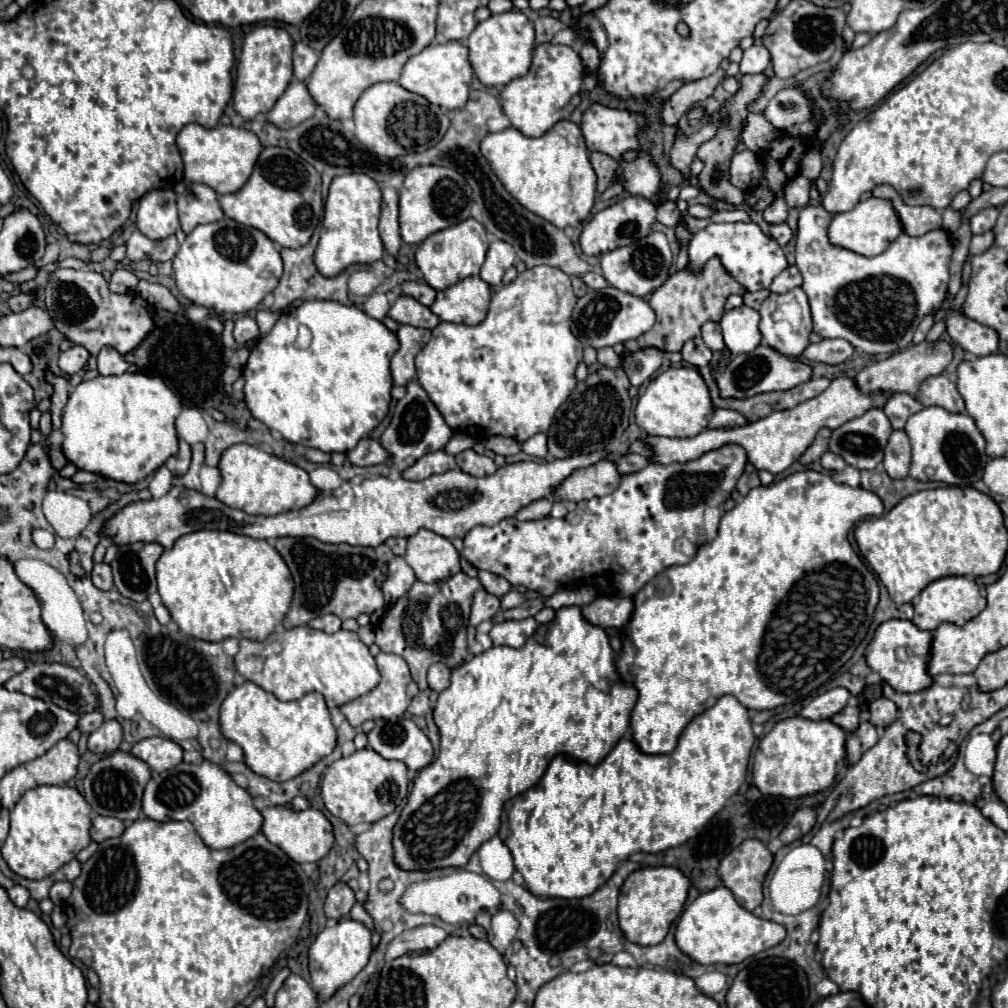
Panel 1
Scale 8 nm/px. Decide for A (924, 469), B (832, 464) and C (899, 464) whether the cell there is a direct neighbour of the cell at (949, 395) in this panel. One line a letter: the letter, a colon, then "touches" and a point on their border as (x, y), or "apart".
A: touches (945, 409)
B: apart
C: apart

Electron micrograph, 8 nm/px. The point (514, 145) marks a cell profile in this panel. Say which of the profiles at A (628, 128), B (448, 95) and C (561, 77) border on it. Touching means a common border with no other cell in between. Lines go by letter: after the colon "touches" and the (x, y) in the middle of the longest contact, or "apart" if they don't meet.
A: touches (583, 137)
B: apart
C: touches (541, 134)

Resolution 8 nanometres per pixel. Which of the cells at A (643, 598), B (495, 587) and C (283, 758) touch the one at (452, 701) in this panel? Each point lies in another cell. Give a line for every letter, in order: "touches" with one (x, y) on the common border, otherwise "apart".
A: touches (634, 686)
B: apart
C: apart

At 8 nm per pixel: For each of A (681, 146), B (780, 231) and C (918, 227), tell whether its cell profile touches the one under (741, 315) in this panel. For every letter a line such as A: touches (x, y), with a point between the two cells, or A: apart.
A: apart
B: apart
C: apart

